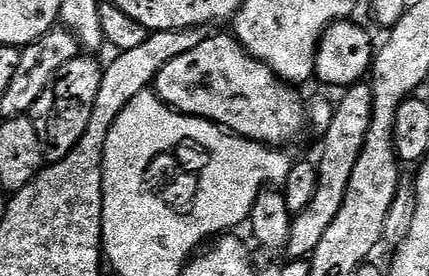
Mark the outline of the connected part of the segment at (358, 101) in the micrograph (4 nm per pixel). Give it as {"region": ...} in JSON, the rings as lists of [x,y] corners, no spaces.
{"region":[[[356,84],[346,87],[342,91],[343,99],[334,103],[333,120],[329,124],[326,134],[322,135],[323,151],[317,157],[319,179],[315,191],[307,201],[307,206],[300,214],[294,215],[291,220],[291,235],[285,243],[290,257],[295,260],[306,259],[321,244],[321,236],[325,236],[325,228],[333,222],[337,208],[345,196],[345,188],[349,186],[349,176],[353,172],[353,164],[359,155],[361,144],[365,140],[367,125],[373,112],[373,96],[370,85]]]}

